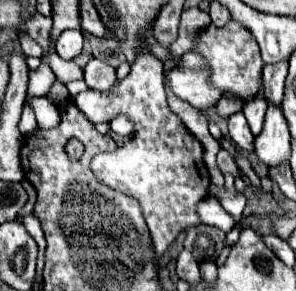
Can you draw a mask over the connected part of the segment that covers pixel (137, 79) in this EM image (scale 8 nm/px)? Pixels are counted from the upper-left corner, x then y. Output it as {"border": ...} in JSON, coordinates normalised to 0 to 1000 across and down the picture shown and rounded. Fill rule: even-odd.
{"border":[[[473,175],[439,251],[385,306],[365,320],[291,306],[250,333],[250,354],[324,423],[378,416],[399,395],[426,395],[453,423],[432,491],[378,526],[324,533],[311,546],[311,588],[372,649],[466,684],[527,876],[547,876],[615,794],[676,773],[662,711],[703,677],[709,643],[709,601],[682,546],[682,491],[622,436],[608,402],[581,388],[561,354],[547,210],[500,189],[500,175]]]}

